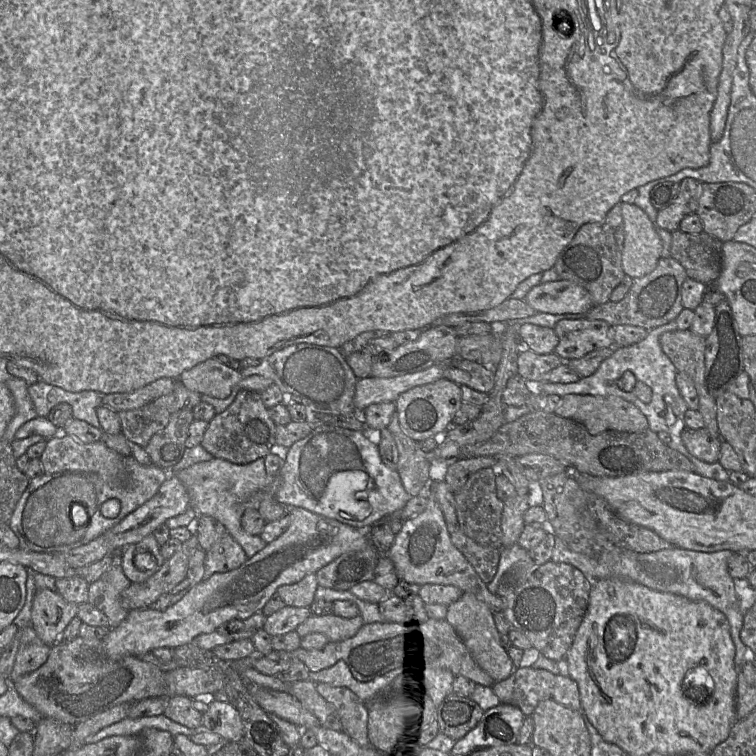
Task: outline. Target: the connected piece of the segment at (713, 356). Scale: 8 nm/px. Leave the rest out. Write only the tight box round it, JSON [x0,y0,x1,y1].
[704,299,744,399]

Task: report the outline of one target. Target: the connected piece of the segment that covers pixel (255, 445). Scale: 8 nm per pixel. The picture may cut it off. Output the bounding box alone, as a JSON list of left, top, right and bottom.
[203,389,278,464]

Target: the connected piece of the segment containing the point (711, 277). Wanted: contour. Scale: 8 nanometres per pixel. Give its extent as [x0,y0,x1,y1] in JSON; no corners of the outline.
[670,229,723,285]

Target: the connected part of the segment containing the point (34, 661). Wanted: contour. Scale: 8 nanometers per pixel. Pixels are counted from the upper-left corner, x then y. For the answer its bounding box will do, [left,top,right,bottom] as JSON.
[10,626,52,682]

